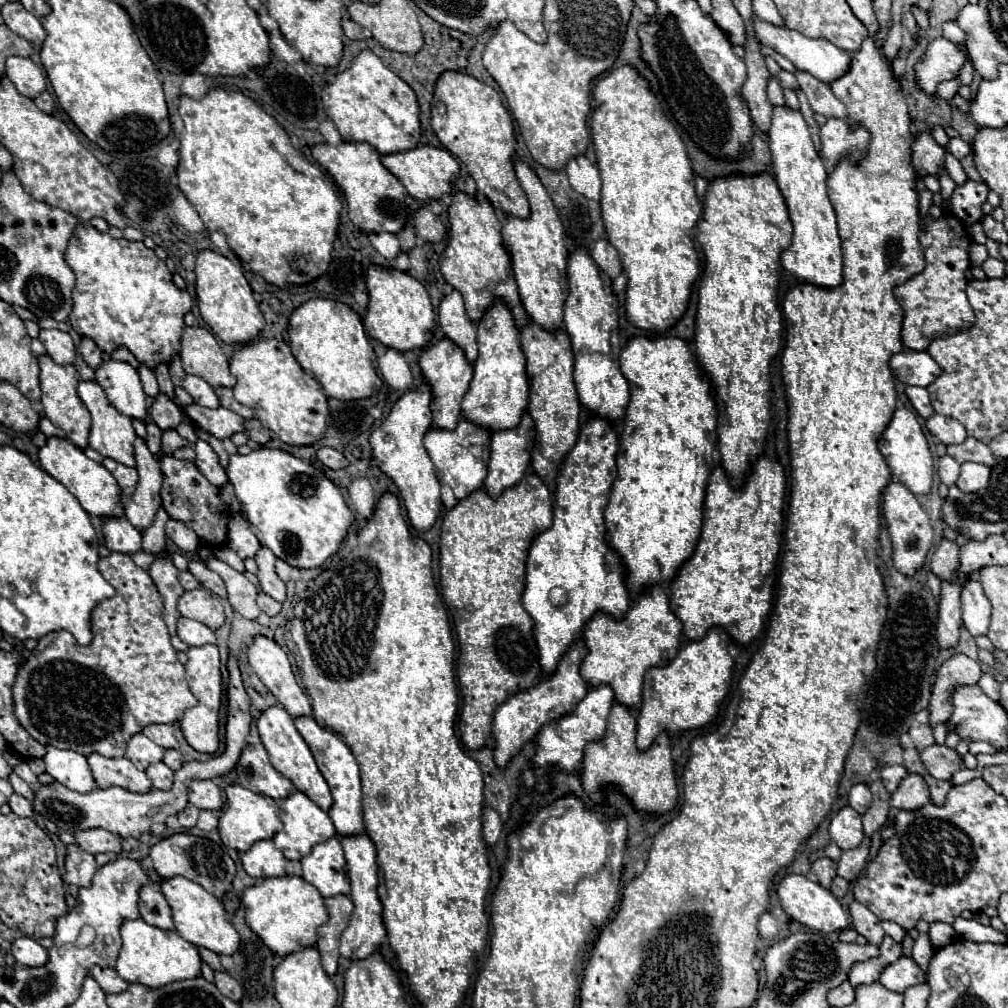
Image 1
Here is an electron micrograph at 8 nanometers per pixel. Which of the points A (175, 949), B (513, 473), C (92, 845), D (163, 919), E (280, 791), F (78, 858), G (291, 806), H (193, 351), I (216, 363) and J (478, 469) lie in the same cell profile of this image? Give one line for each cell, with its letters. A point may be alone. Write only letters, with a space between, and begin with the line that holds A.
A
B
C
D
E
F
G
H I
J

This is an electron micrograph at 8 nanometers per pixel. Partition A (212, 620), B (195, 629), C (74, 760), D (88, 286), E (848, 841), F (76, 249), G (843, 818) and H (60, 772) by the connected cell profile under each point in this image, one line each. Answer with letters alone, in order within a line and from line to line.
A
B
C H
D F
E G

